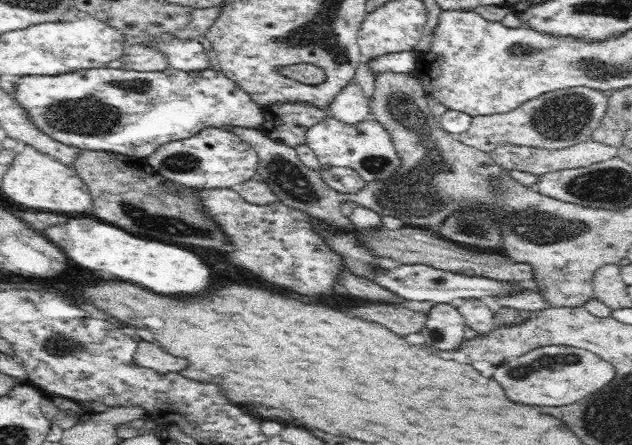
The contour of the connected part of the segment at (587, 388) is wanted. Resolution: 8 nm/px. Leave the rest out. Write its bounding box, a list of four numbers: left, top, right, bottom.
[494,346,613,406]

